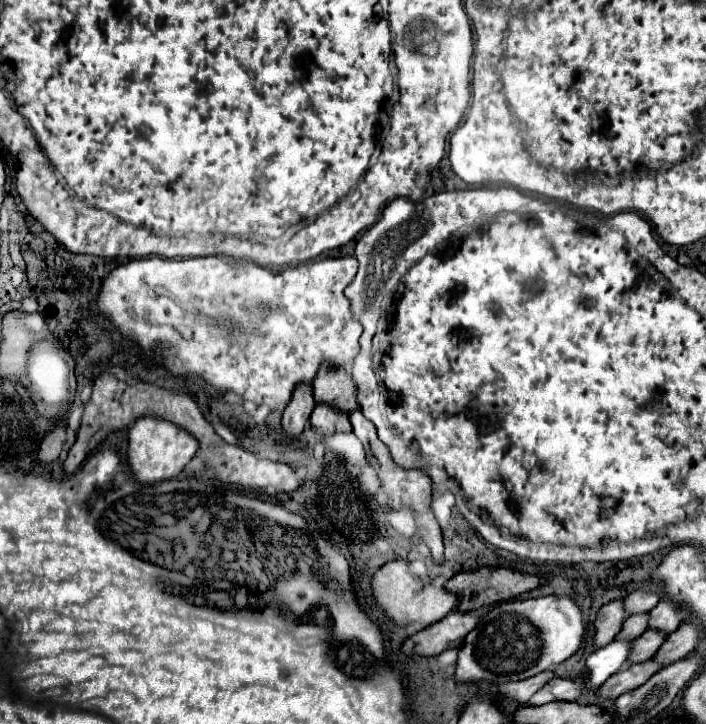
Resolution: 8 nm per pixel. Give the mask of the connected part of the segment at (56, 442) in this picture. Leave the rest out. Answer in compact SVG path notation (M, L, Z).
M57 424L41 442L39 448L39 460L41 462L53 462L59 458L63 444L67 442L67 426L65 424Z

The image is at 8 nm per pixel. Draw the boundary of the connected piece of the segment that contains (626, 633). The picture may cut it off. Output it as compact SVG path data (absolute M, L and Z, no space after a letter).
M633 614L625 620L621 632L617 634L617 638L621 640L635 640L637 636L641 636L649 626L649 614Z

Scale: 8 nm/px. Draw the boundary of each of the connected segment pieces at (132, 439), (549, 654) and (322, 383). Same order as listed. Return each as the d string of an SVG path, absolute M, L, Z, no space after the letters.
M141 416L129 430L129 448L127 448L129 466L141 484L153 484L175 478L197 450L199 450L197 438L193 438L187 430L165 418Z
M541 596L499 602L491 606L479 618L479 624L465 636L465 646L461 646L457 658L455 676L459 682L487 680L493 684L503 684L499 690L503 696L517 702L527 702L555 676L551 668L571 658L581 648L583 634L585 624L581 606L569 596Z
M321 364L317 376L313 378L315 402L331 404L339 410L357 410L357 386L353 378L335 364Z

